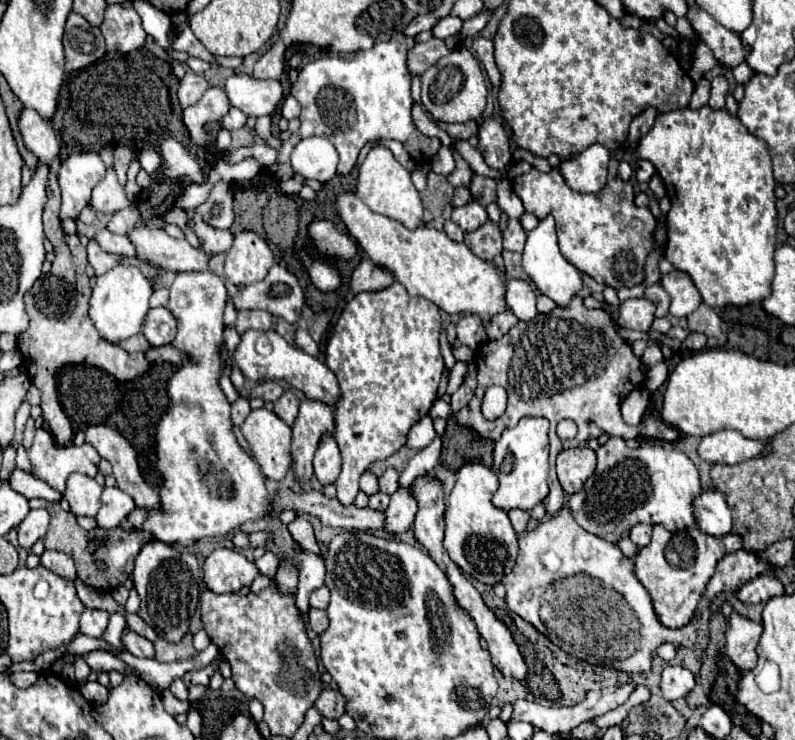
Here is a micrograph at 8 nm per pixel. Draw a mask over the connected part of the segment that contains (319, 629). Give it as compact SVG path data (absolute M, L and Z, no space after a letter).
M317 608L309 610L309 622L311 622L311 628L317 634L323 634L327 630L327 626L329 626L329 618L327 618L325 610L317 610Z

